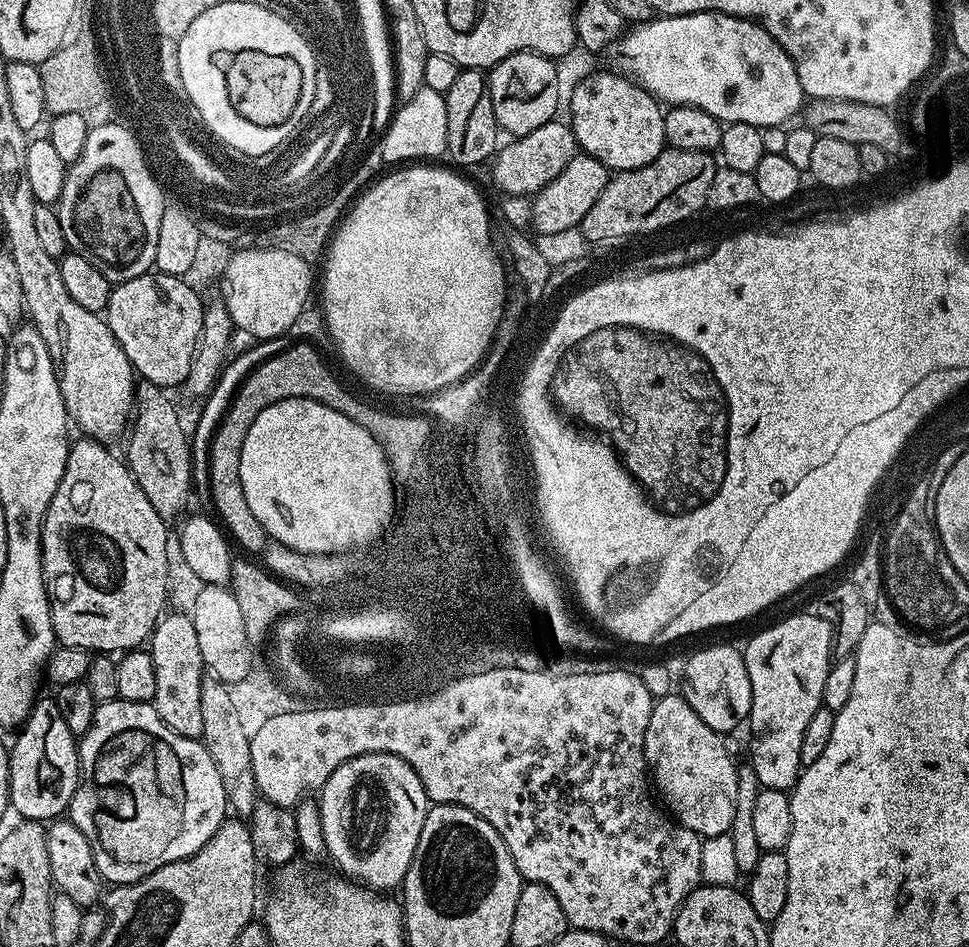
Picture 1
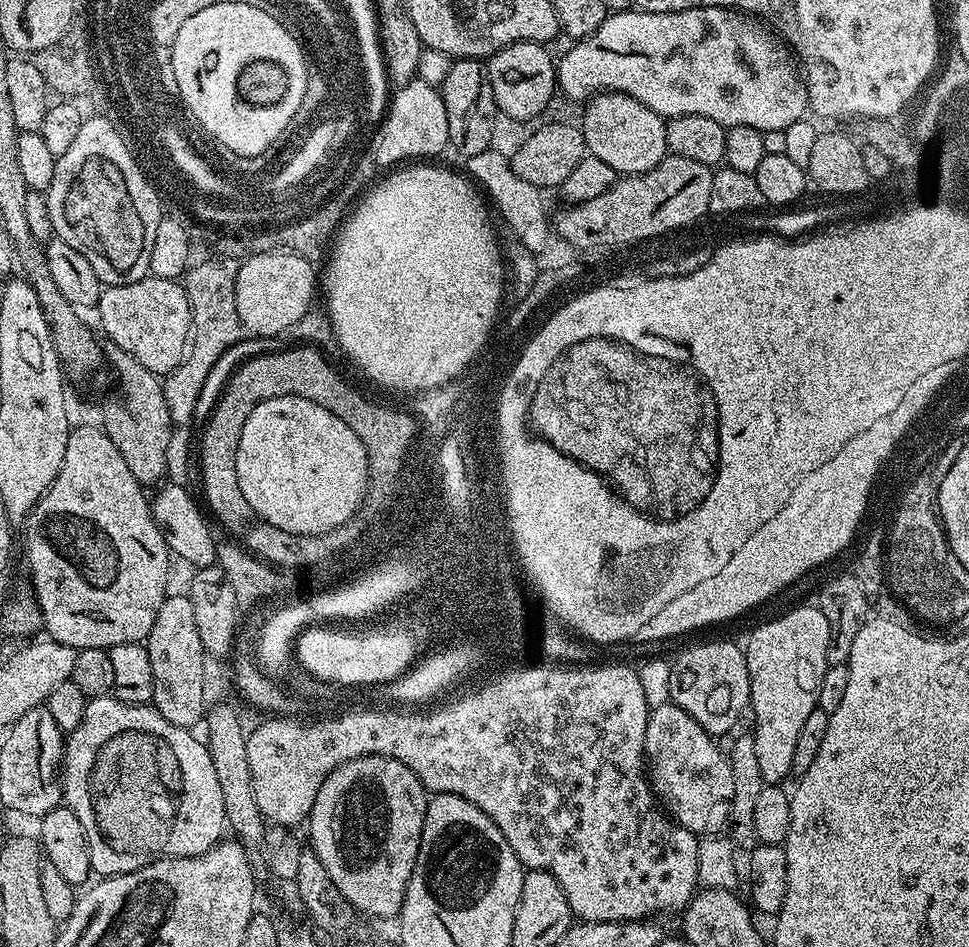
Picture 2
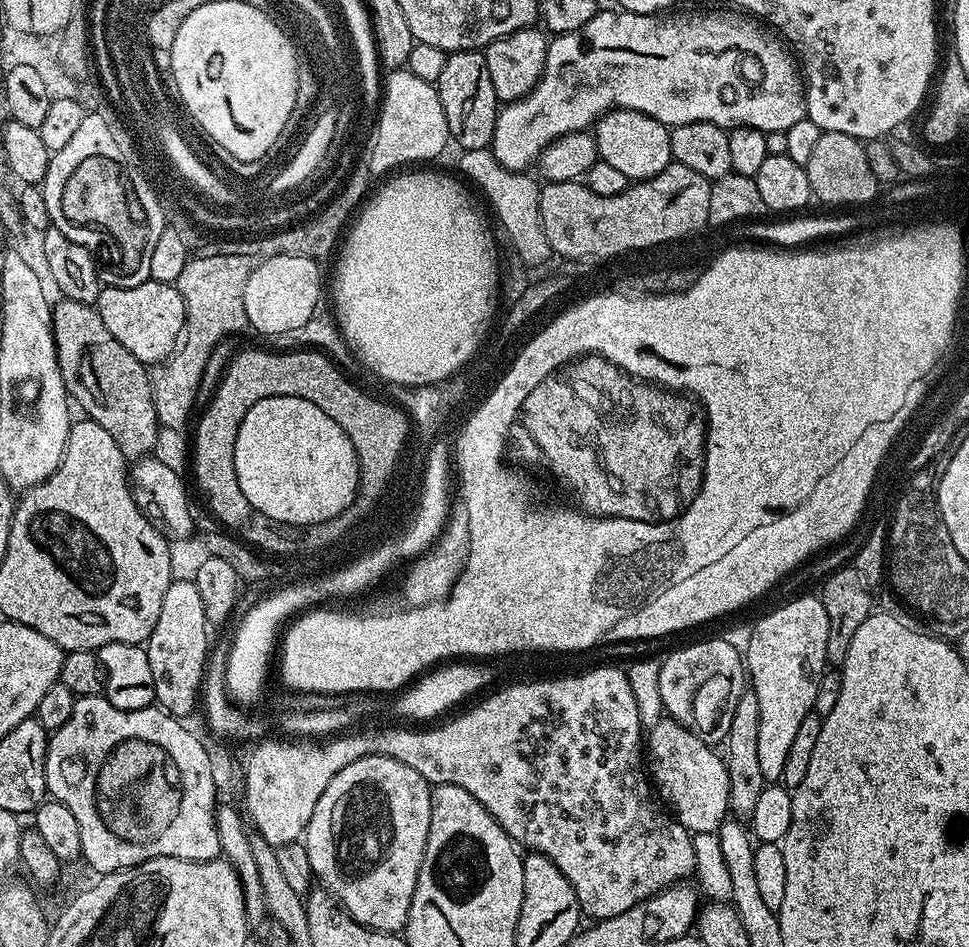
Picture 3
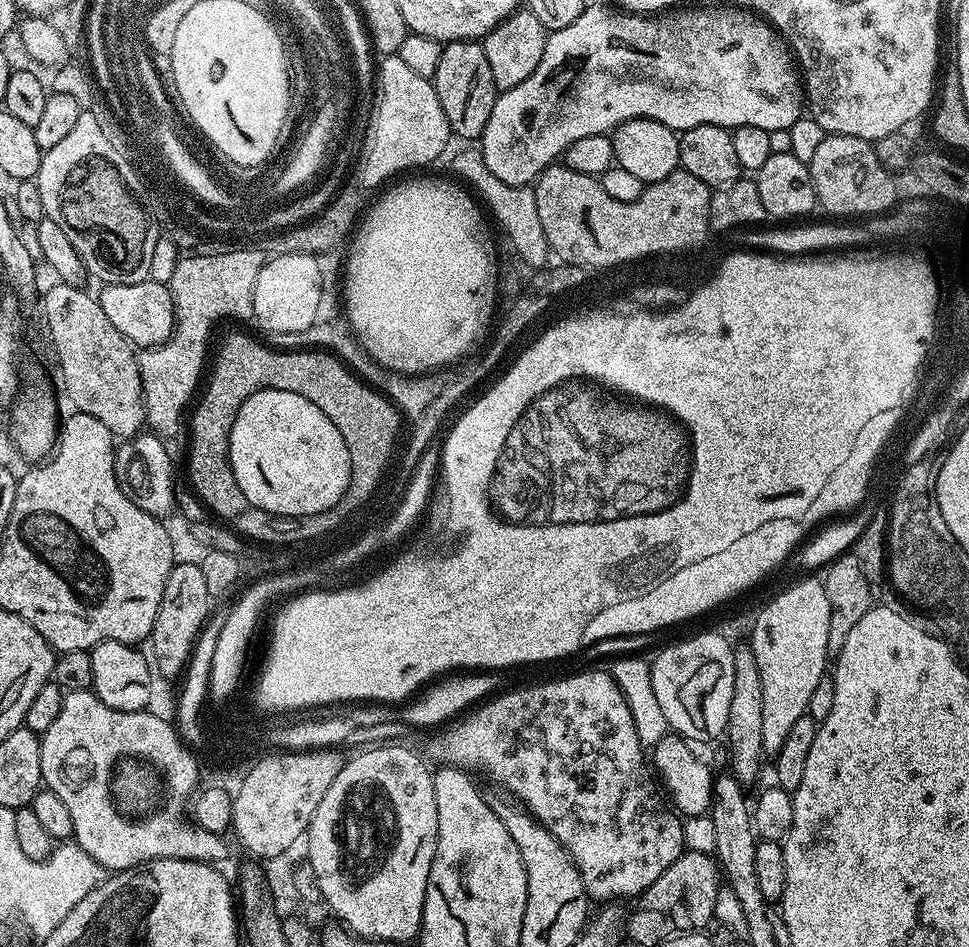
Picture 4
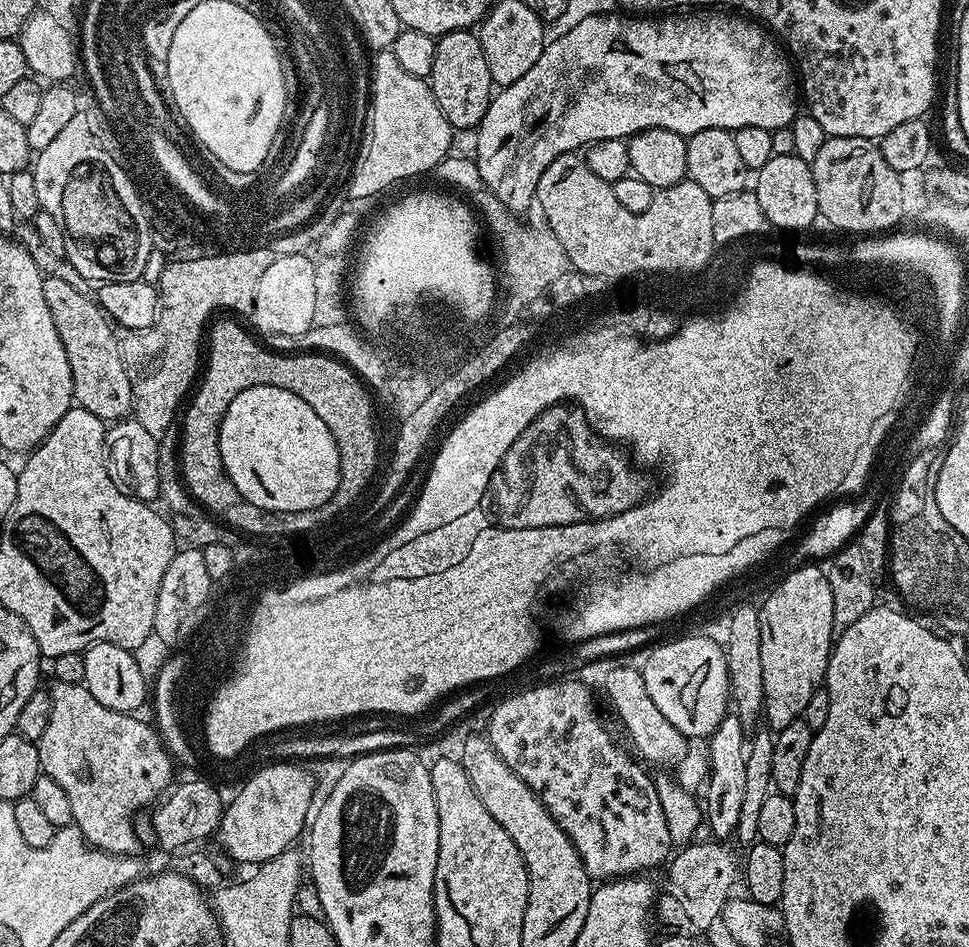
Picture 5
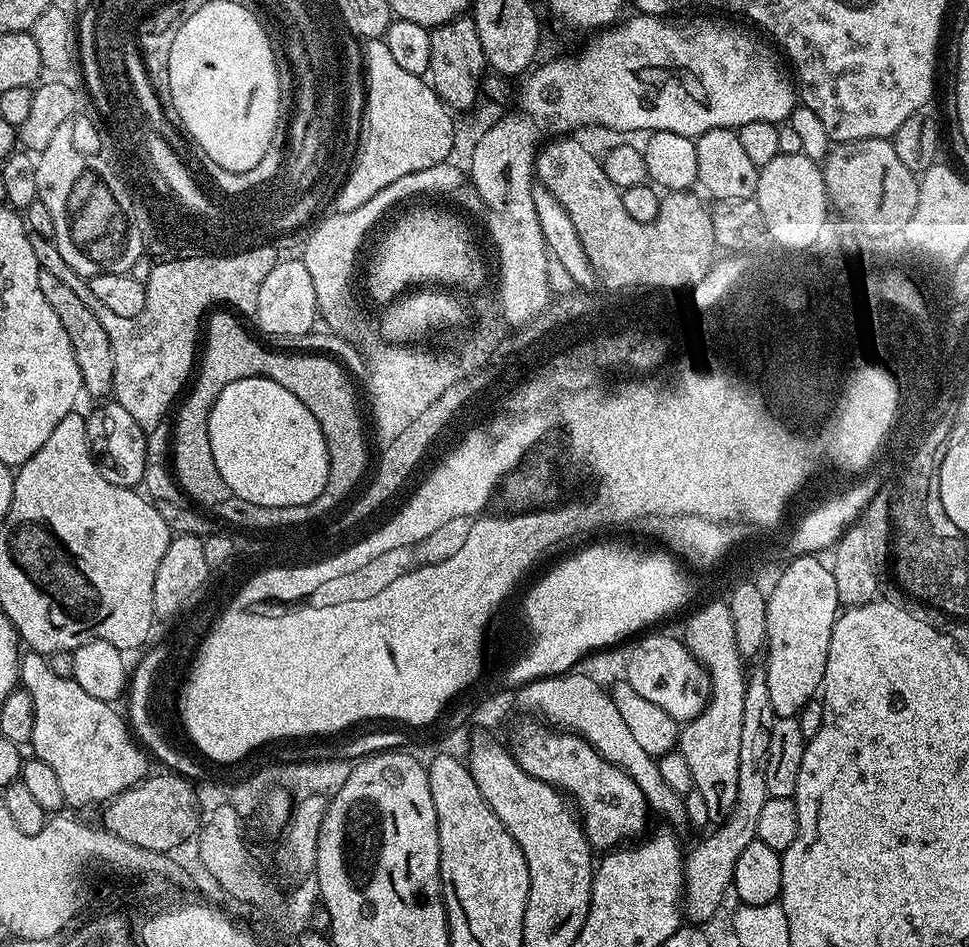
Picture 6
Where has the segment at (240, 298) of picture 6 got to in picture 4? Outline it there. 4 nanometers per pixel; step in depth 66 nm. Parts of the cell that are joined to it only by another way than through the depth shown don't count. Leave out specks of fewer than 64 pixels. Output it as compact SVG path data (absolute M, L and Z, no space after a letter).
M241 250L235 256L223 256L220 259L178 263L170 285L176 315L172 337L164 344L143 349L138 356L144 391L144 419L155 435L161 438L176 436L180 432L180 423L183 420L185 423L186 413L206 372L204 355L208 352L212 327L227 316L232 320L253 319L254 282L258 282L258 274L264 269L265 263L264 253L254 250Z

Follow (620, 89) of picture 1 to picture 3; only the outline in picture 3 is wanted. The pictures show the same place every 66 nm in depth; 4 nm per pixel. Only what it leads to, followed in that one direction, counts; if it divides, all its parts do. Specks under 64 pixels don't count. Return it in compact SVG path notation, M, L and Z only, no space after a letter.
M612 109L596 121L594 135L599 159L610 162L610 166L616 167L621 174L626 174L630 182L654 178L662 174L668 164L673 163L669 125L658 122L638 110Z

